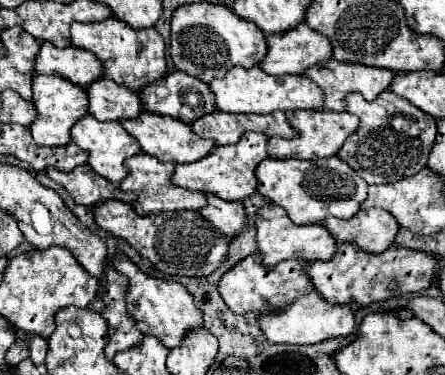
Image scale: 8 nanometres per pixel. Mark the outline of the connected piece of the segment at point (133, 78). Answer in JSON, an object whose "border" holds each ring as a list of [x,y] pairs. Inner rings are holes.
{"border":[[[109,17],[97,23],[73,23],[71,25],[71,39],[75,47],[83,47],[97,55],[103,61],[105,75],[115,83],[139,93],[145,85],[161,79],[167,75],[167,61],[165,61],[165,41],[163,37],[151,29],[131,29],[127,23]]]}

